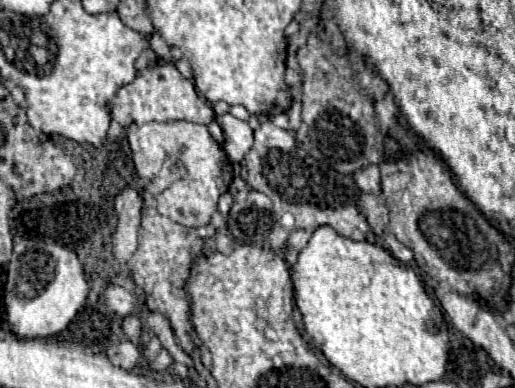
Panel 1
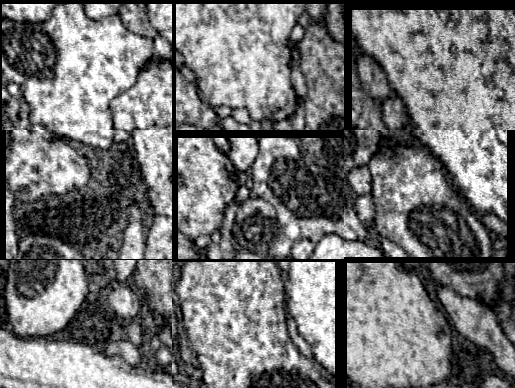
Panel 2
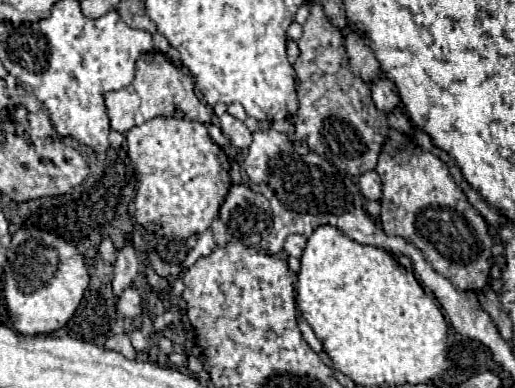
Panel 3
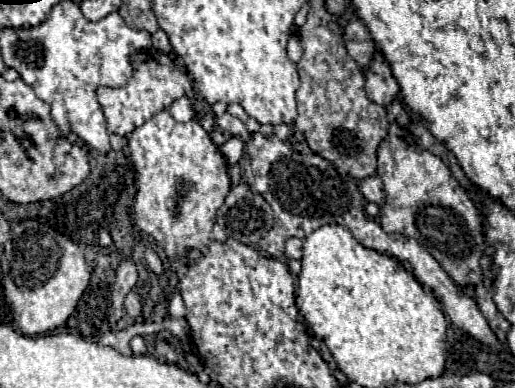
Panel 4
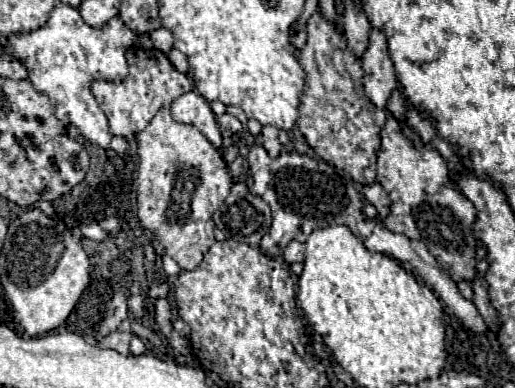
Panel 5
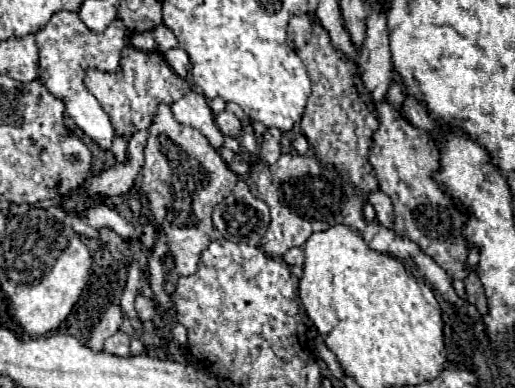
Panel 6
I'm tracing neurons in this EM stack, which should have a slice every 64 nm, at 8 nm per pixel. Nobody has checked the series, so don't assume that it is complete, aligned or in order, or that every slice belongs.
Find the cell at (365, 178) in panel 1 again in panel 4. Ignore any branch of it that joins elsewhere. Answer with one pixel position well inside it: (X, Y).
(372, 188)

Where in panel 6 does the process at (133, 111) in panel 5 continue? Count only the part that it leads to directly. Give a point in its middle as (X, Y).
(131, 98)

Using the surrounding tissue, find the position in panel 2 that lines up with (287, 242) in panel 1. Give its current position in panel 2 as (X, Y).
(292, 251)

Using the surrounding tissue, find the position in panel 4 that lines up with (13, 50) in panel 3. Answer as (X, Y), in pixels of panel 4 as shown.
(13, 50)

